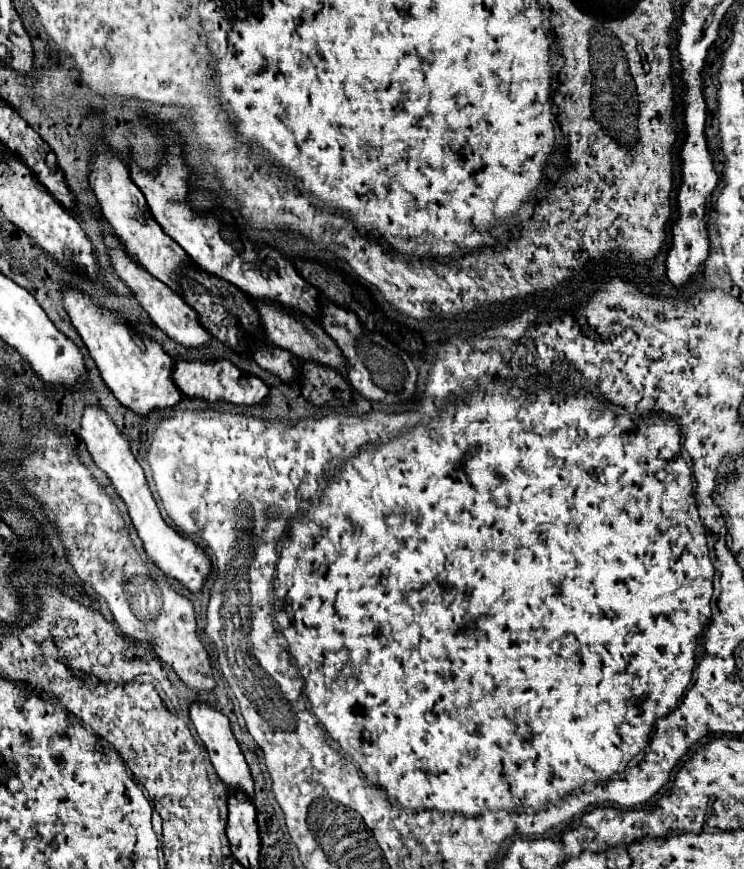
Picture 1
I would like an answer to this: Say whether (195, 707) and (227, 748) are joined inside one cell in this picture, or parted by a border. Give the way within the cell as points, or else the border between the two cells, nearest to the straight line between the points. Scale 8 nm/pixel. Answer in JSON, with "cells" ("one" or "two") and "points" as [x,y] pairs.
{"cells":"one","points":[[197,716]]}

